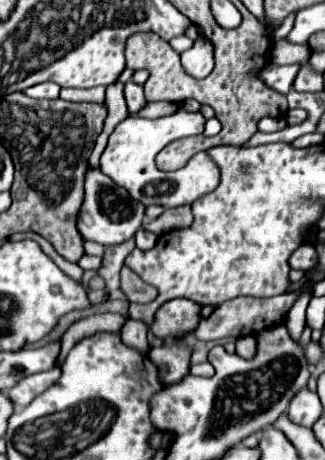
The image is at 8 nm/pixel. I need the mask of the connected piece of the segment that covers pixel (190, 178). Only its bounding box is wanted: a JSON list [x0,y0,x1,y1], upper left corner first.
[100,106,220,208]

